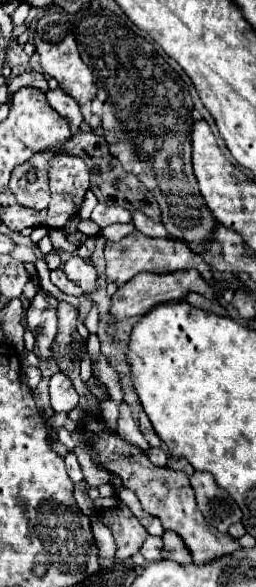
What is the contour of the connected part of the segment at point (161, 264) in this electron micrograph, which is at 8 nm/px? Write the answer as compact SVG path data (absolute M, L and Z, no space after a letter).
M134 230L132 234L124 236L118 242L106 242L104 248L104 256L106 256L106 282L114 282L116 286L126 284L130 278L134 278L140 272L156 272L156 274L168 274L168 272L176 272L182 268L196 268L208 282L212 280L212 272L210 266L196 254L192 254L192 250L188 250L188 246L180 240L170 240L170 238L148 238L144 234L140 234L138 230Z

